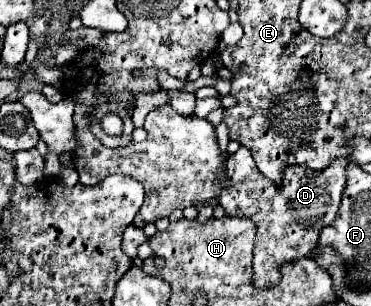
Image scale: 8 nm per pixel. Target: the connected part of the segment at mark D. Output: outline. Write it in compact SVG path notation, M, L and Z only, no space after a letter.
M247 147L227 159L227 175L231 177L231 187L223 189L219 203L225 215L249 217L257 227L257 241L253 247L253 269L255 287L271 287L279 283L279 267L283 263L301 259L319 241L321 229L331 225L337 207L341 203L341 193L345 189L345 159L337 159L325 171L309 171L305 167L287 167L283 185L277 187L269 181L257 167Z

